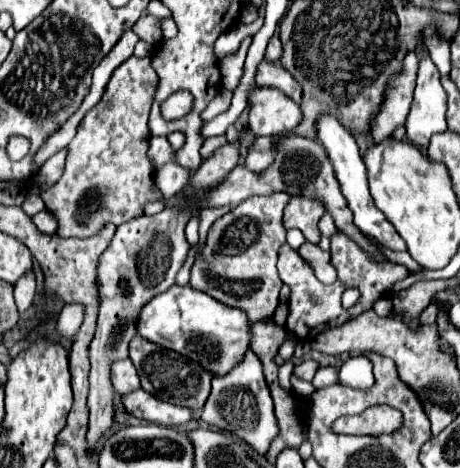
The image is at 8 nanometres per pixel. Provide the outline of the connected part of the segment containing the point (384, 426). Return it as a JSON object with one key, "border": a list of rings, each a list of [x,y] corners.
{"border":[[[388,405],[366,408],[358,416],[344,416],[332,424],[332,430],[338,434],[354,436],[380,436],[392,434],[402,426],[402,412]]]}

